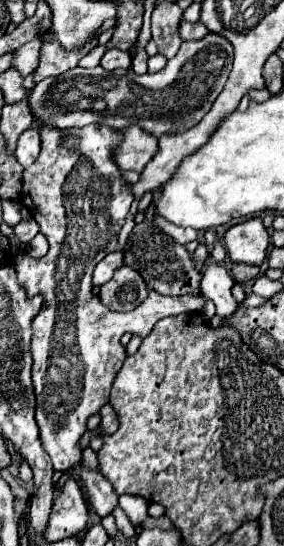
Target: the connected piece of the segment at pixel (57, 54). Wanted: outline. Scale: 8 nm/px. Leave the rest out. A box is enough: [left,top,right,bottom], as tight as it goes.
[33,37,97,85]

